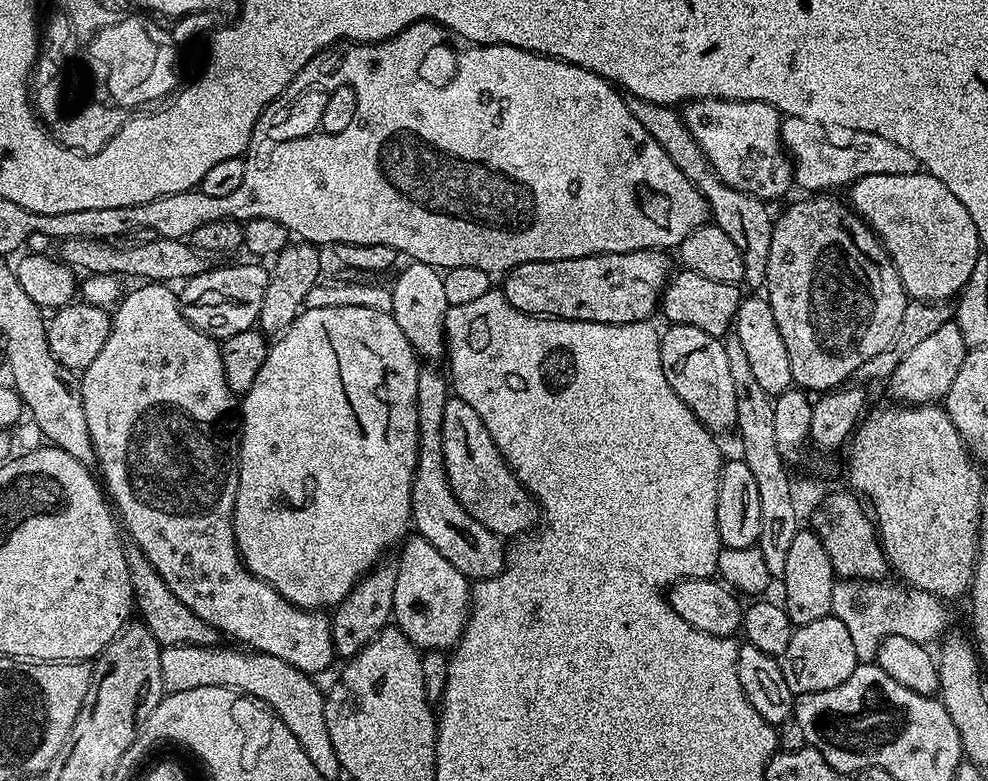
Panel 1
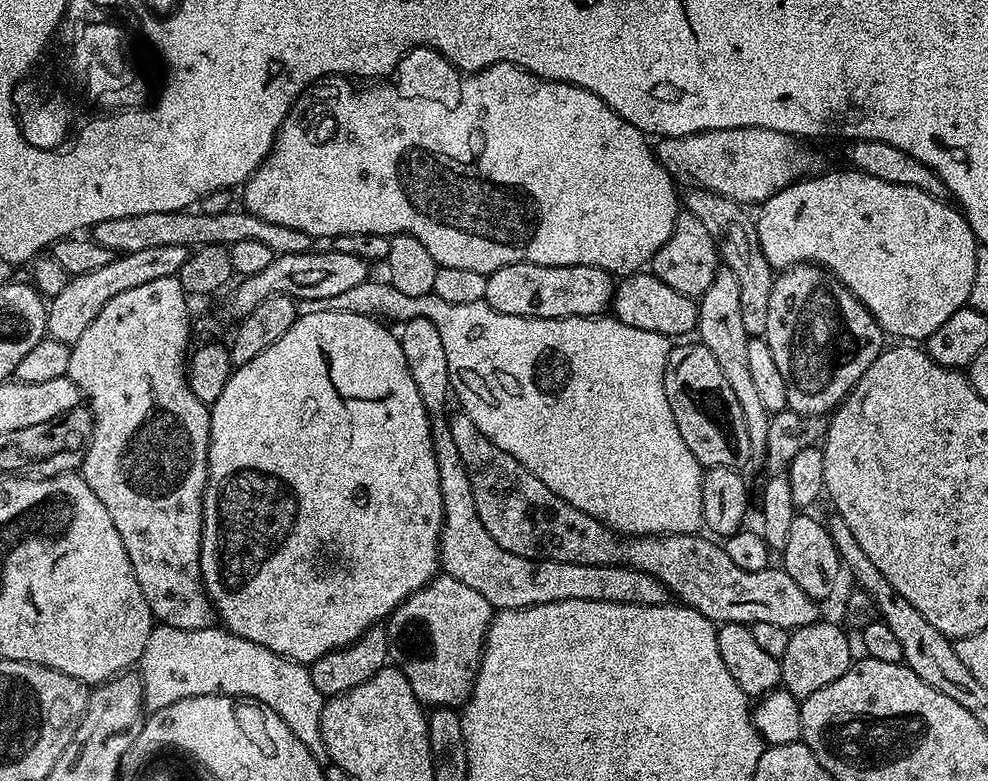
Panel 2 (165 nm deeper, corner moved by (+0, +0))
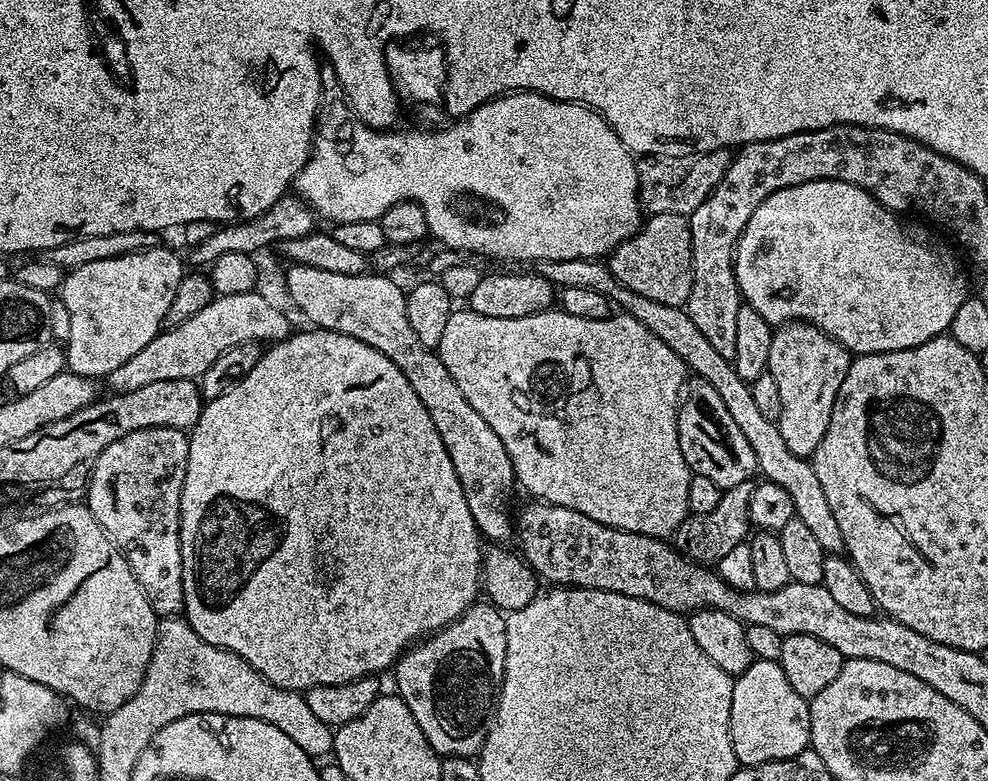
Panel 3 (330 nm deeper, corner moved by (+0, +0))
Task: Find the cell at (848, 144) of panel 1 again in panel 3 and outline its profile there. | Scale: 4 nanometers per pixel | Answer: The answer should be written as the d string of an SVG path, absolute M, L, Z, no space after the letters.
M727 148L695 152L689 156L642 156L636 161L641 205L651 215L682 214L691 216L702 202L722 182L722 174L730 166L733 153Z

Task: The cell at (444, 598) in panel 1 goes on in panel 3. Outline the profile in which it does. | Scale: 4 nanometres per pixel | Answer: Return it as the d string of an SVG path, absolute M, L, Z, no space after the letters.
M474 603L454 622L413 644L394 665L395 691L410 706L414 722L441 758L475 757L486 742L504 681L505 619L495 604Z

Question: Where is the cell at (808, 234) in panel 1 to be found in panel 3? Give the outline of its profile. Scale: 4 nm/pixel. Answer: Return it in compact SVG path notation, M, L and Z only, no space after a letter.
M791 320L773 331L767 372L774 382L778 382L778 394L782 397L782 414L778 423L786 450L805 458L810 458L818 450L818 442L822 442L826 426L830 426L830 414L838 390L853 359L853 353L805 320Z

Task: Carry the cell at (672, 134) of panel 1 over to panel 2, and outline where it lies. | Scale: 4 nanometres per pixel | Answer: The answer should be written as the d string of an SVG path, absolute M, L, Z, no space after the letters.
M699 186L691 190L693 192L688 196L688 204L686 200L687 211L693 212L706 225L706 230L710 230L720 249L723 265L734 270L734 275L738 278L738 287L742 293L742 322L746 326L746 334L750 338L763 337L766 317L770 310L774 269L770 262L766 262L766 254L762 254L753 213L747 207L736 204L725 196L719 196L716 192L707 192Z

